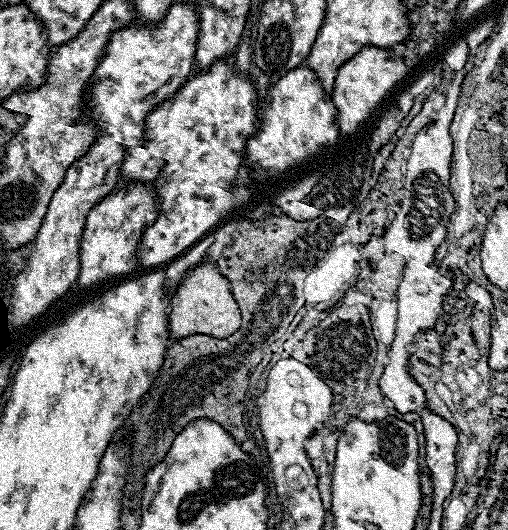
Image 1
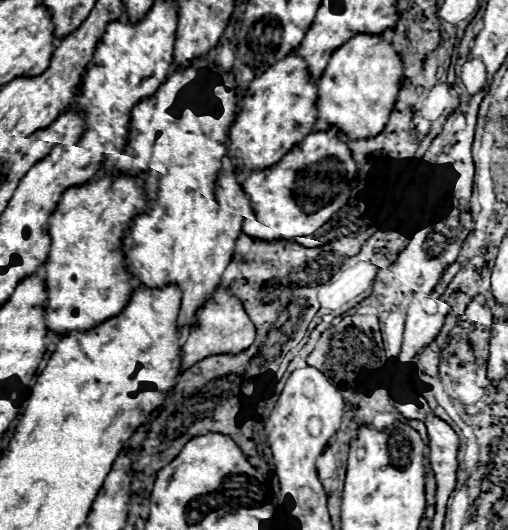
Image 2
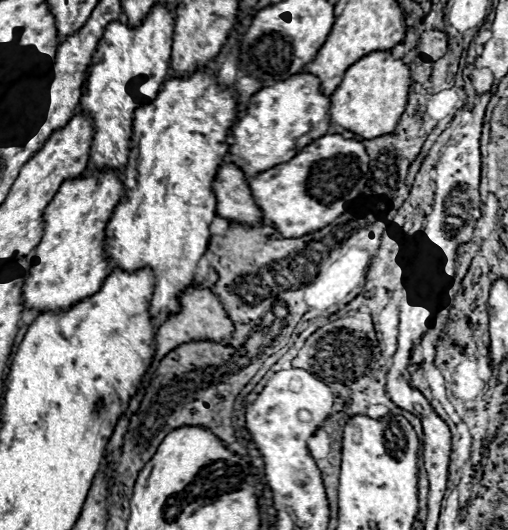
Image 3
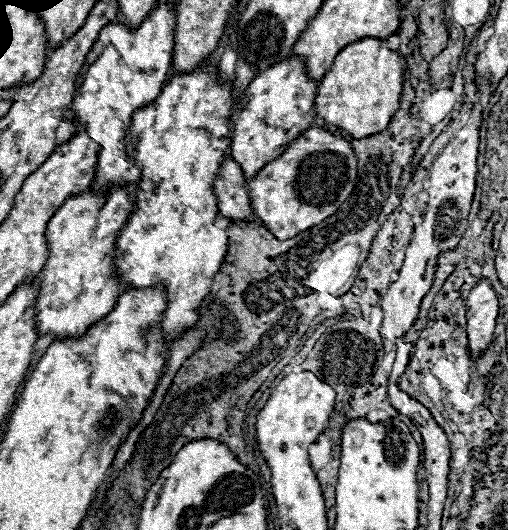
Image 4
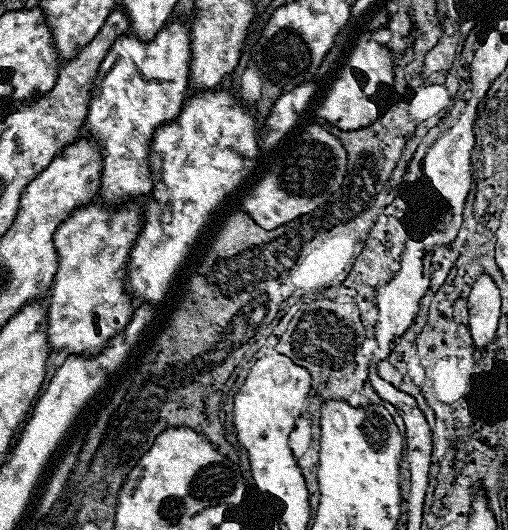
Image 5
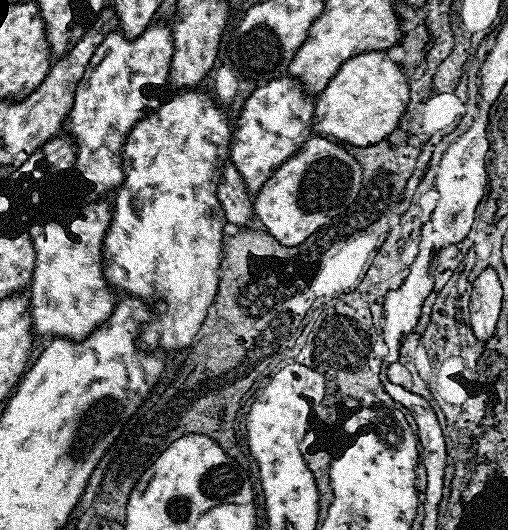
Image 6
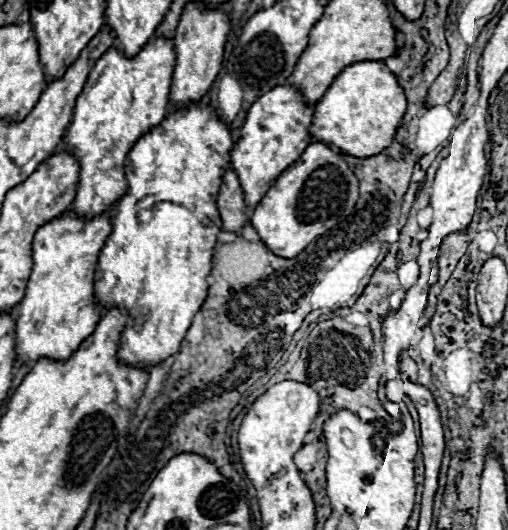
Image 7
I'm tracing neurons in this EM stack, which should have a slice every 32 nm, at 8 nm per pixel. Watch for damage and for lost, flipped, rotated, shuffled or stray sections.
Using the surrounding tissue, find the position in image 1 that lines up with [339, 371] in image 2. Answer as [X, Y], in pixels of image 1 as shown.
[325, 364]

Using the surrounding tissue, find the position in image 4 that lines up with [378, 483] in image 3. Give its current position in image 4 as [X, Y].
[376, 494]

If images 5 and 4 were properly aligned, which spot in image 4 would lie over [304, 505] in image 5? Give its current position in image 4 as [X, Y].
[321, 517]

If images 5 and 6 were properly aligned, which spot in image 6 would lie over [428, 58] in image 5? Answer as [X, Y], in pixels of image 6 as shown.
[442, 68]

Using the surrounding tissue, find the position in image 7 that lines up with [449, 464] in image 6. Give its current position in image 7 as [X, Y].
[446, 456]

